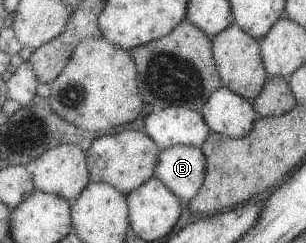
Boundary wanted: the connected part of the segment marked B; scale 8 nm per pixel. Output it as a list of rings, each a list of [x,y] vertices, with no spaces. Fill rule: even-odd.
[[[178,145],[160,150],[155,177],[188,203],[203,185],[206,170],[207,160],[201,148]]]

